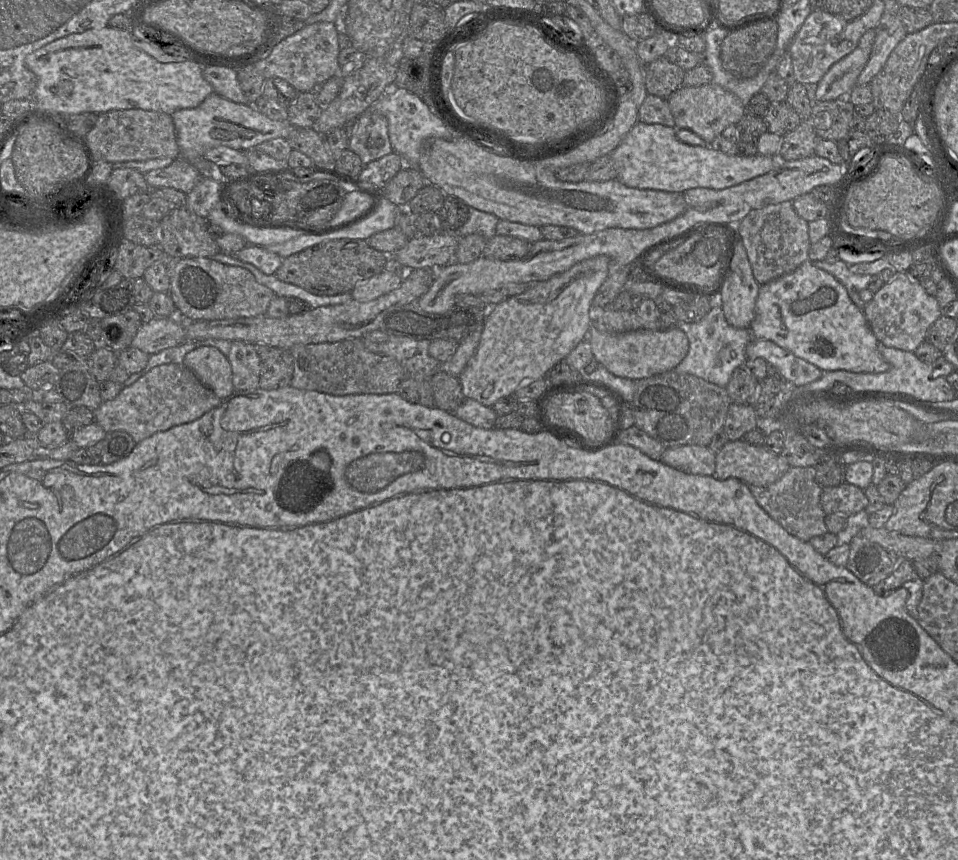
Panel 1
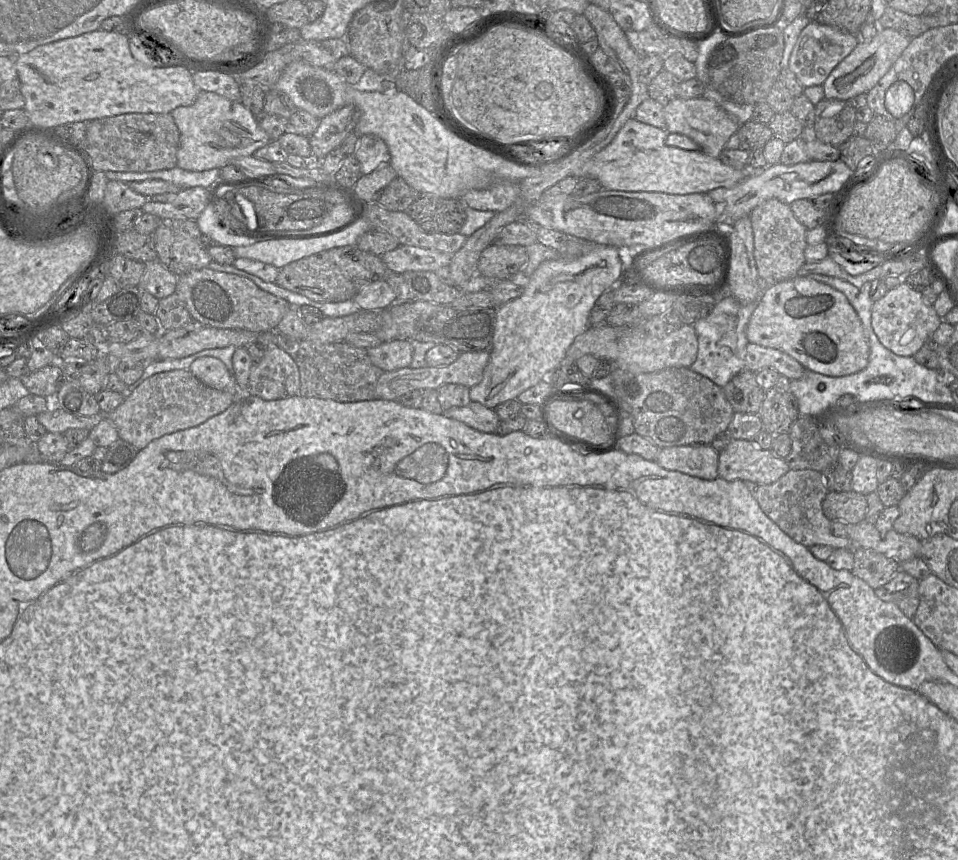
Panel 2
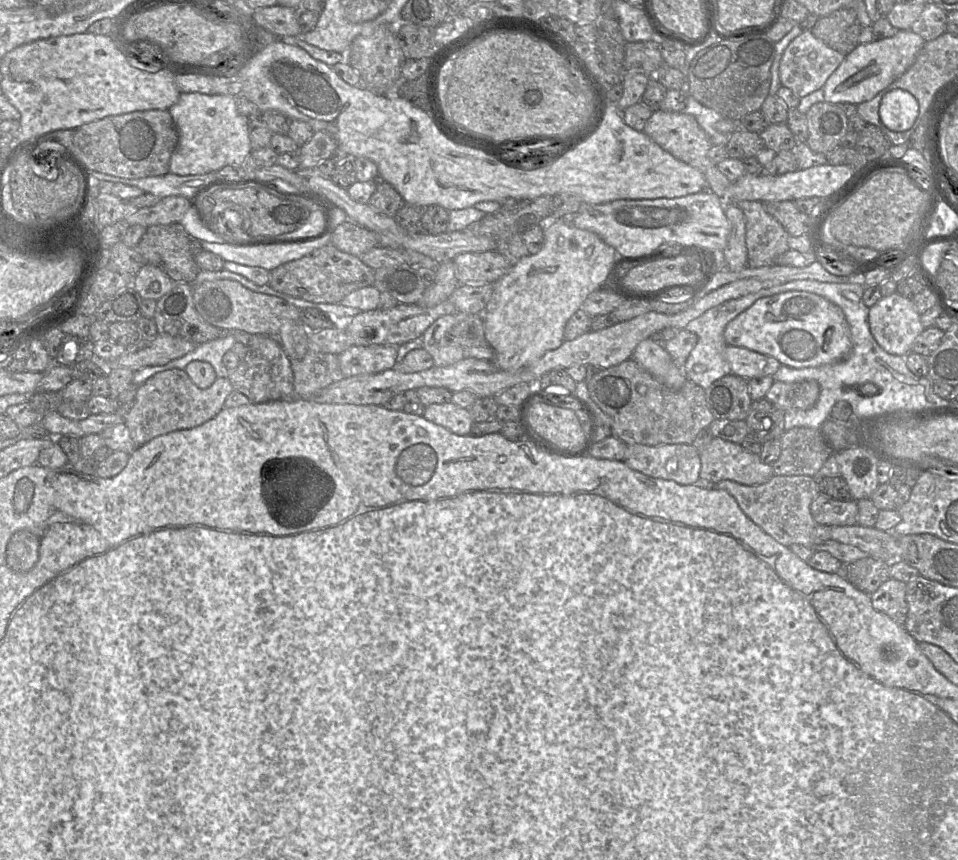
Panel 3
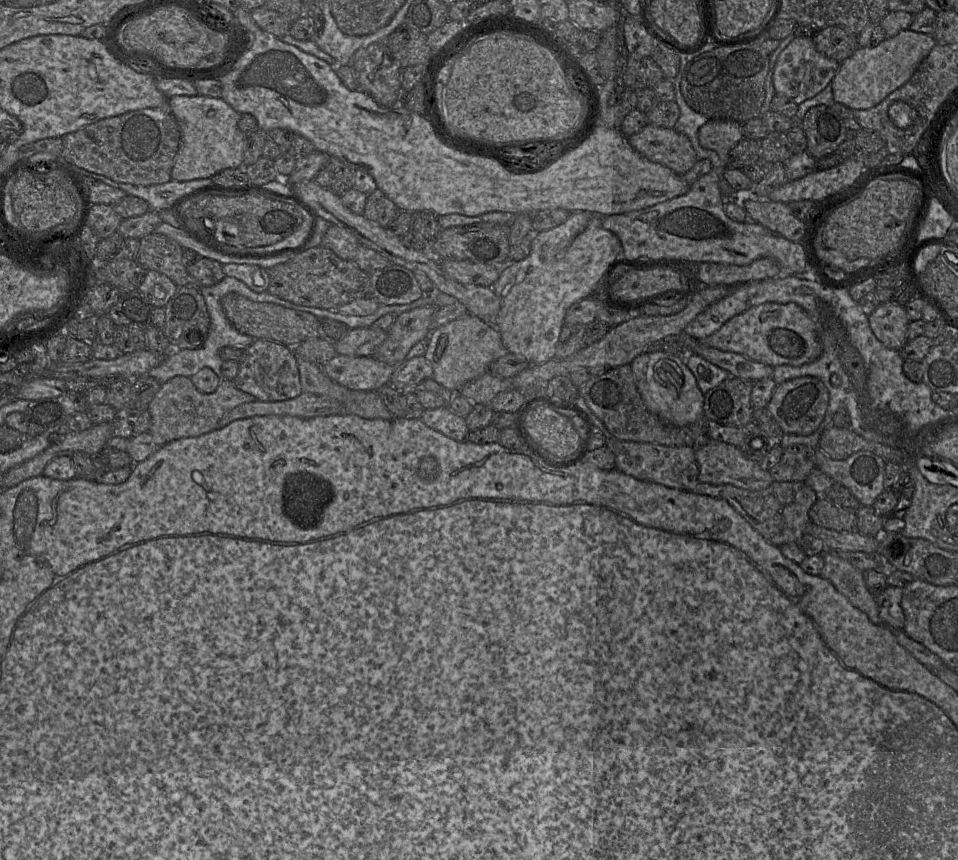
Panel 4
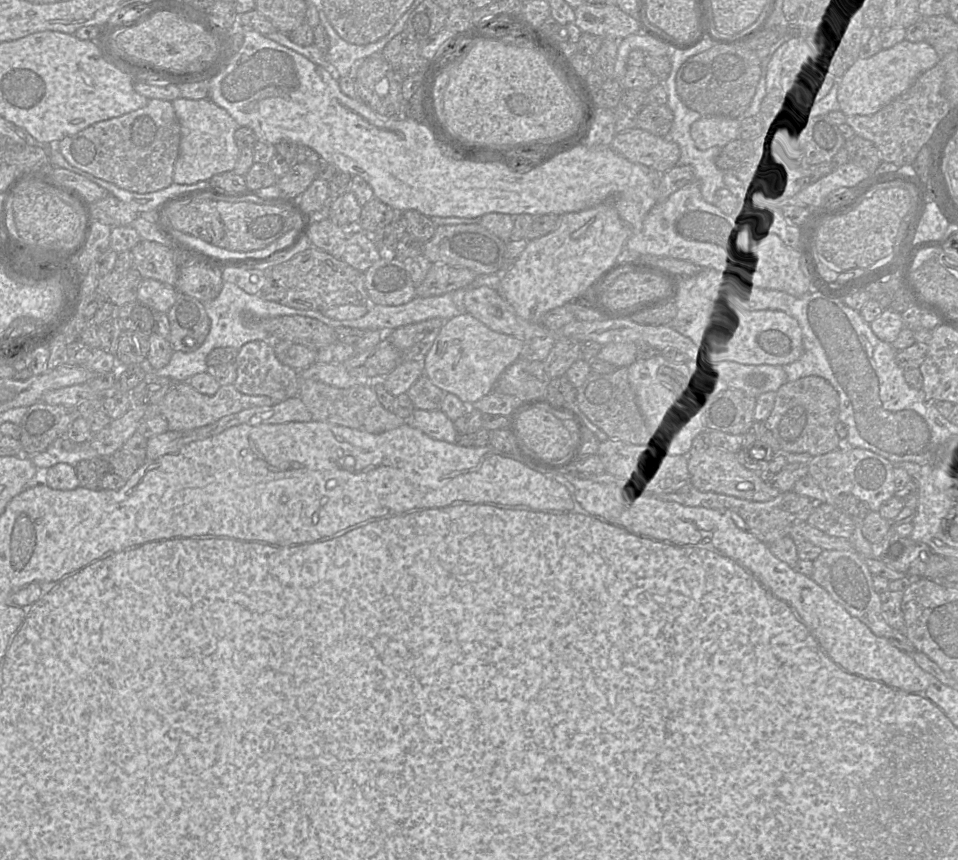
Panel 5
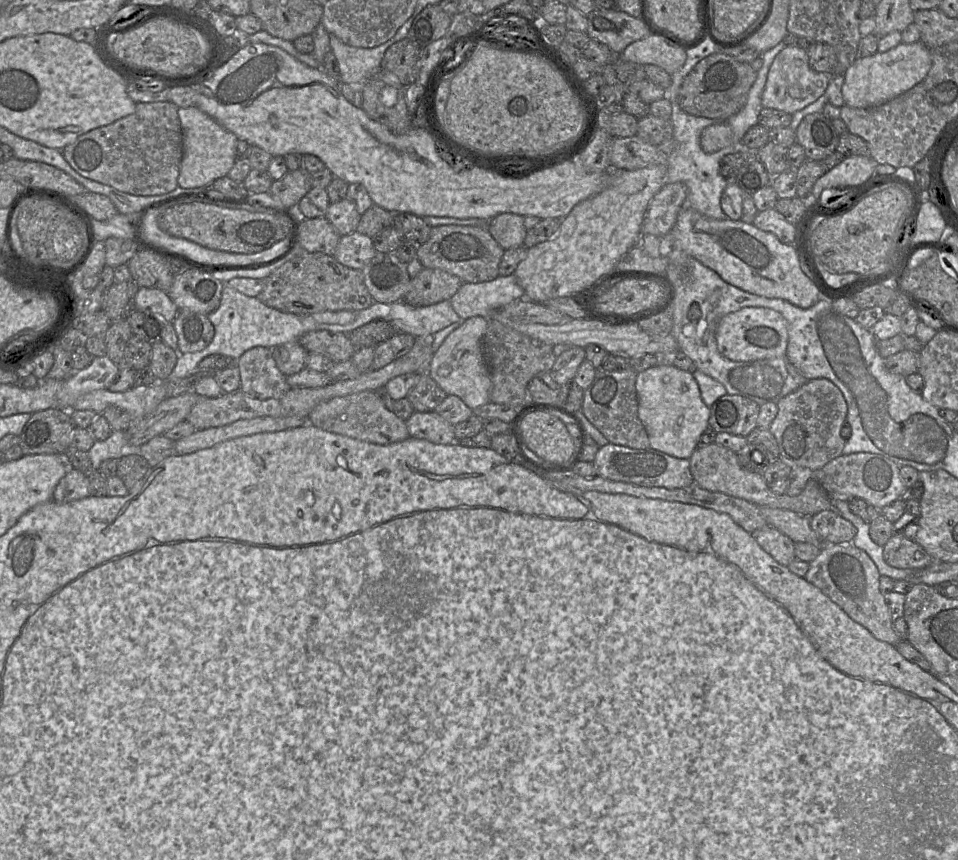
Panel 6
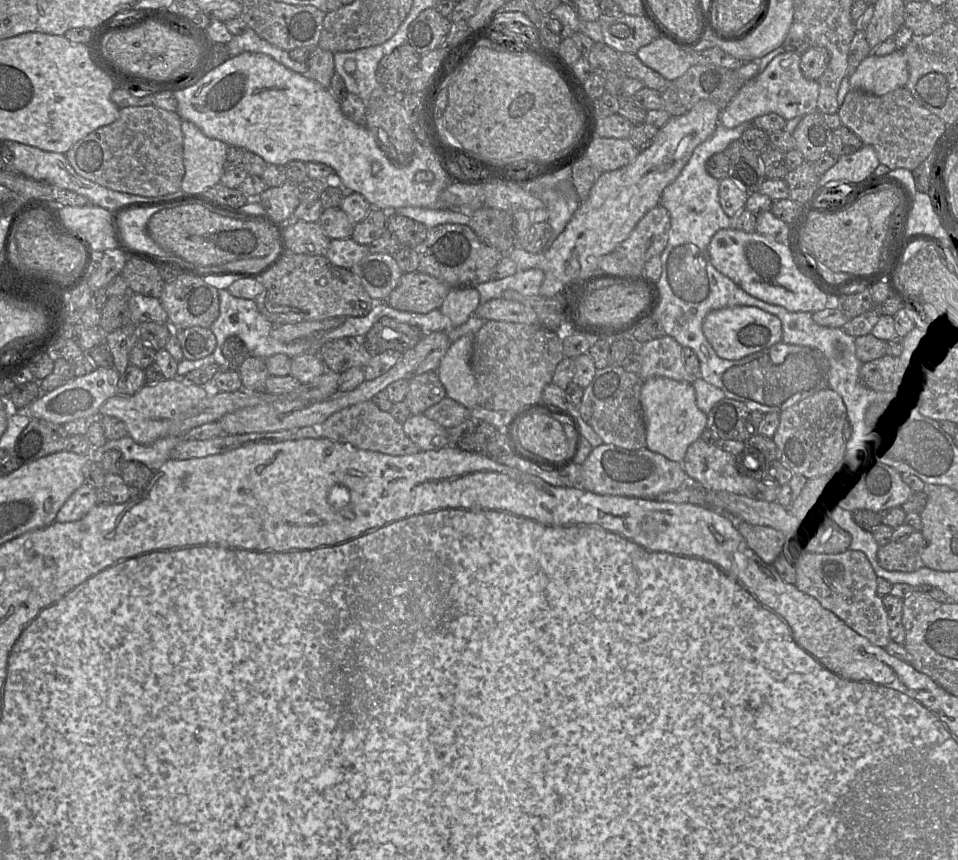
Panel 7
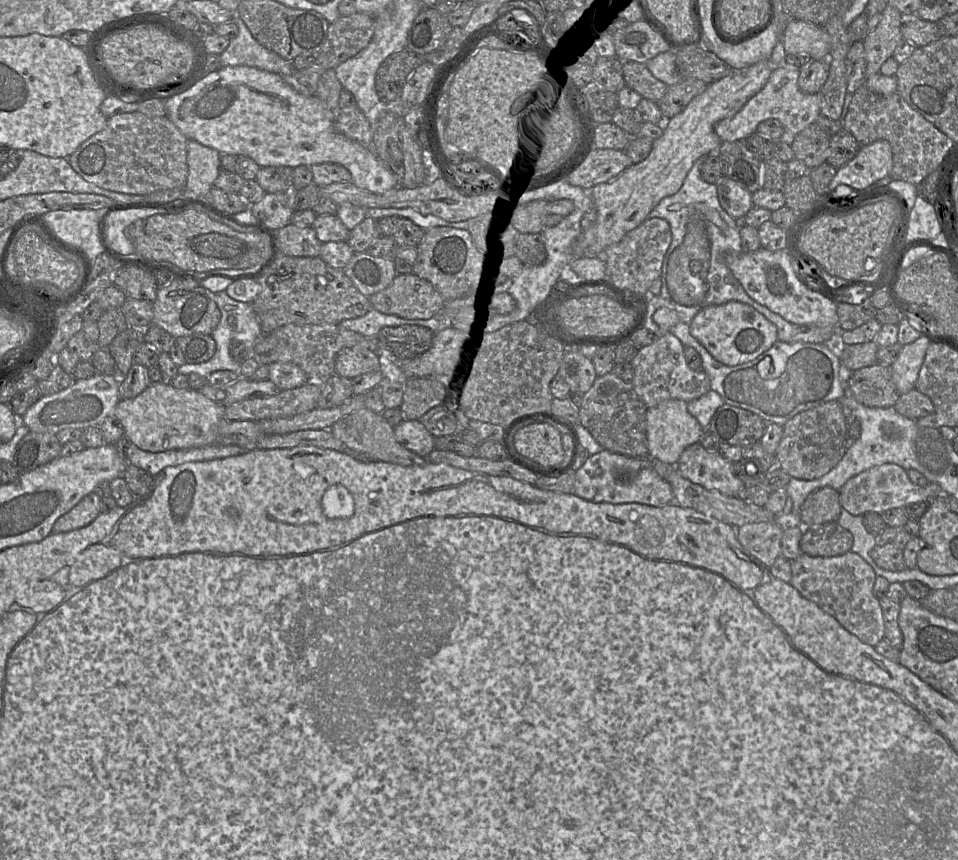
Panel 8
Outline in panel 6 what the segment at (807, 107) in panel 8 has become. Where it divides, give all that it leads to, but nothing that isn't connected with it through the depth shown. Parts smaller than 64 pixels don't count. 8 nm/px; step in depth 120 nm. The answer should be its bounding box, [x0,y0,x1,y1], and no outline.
[762,46,831,115]

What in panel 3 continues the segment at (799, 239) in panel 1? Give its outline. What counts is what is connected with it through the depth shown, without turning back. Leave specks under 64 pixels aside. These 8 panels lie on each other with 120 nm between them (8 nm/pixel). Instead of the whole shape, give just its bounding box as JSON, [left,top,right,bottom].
[736,200,790,266]

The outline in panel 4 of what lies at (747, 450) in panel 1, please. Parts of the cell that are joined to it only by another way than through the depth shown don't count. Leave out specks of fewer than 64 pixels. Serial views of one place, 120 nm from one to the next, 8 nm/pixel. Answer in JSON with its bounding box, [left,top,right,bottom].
[695,439,774,490]

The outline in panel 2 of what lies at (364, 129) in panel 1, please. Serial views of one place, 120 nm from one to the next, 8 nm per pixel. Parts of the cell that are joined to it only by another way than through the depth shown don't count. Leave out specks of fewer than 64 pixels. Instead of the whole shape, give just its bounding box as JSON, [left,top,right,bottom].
[353,135,390,175]

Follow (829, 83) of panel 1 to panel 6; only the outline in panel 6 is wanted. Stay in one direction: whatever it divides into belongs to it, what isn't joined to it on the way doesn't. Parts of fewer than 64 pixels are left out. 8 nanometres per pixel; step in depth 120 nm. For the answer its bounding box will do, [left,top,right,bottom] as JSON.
[842,41,932,108]

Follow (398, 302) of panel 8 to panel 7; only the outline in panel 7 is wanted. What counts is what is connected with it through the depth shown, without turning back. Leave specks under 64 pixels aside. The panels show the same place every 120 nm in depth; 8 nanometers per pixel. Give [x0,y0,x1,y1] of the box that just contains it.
[385,273,451,314]

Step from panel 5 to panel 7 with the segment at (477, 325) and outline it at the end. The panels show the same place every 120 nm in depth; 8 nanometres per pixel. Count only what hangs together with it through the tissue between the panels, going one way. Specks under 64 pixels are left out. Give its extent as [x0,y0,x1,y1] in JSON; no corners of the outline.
[436,335,479,411]

